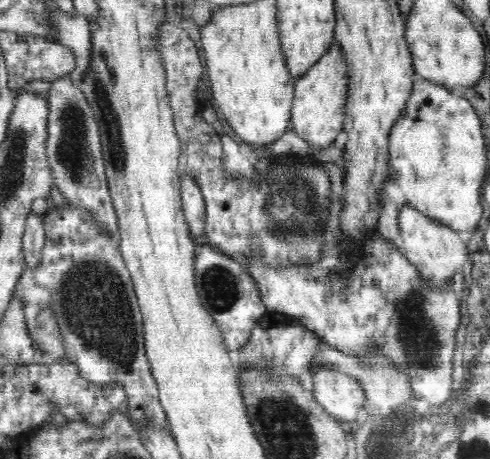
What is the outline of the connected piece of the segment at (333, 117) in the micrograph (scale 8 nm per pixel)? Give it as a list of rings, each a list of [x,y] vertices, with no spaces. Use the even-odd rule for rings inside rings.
[[[333,43],[320,60],[295,81],[290,122],[293,131],[308,144],[324,148],[334,143],[338,133],[344,129],[348,80],[342,48]]]

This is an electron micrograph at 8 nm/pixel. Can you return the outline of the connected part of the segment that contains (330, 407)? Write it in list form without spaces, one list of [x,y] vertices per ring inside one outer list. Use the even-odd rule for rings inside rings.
[[[321,367],[313,384],[315,399],[329,415],[352,426],[361,422],[366,393],[358,379]]]

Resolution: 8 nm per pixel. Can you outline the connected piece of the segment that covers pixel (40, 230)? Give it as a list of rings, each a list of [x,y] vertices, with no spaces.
[[[30,213],[25,222],[21,248],[27,268],[38,268],[44,244],[46,231],[43,216]]]

